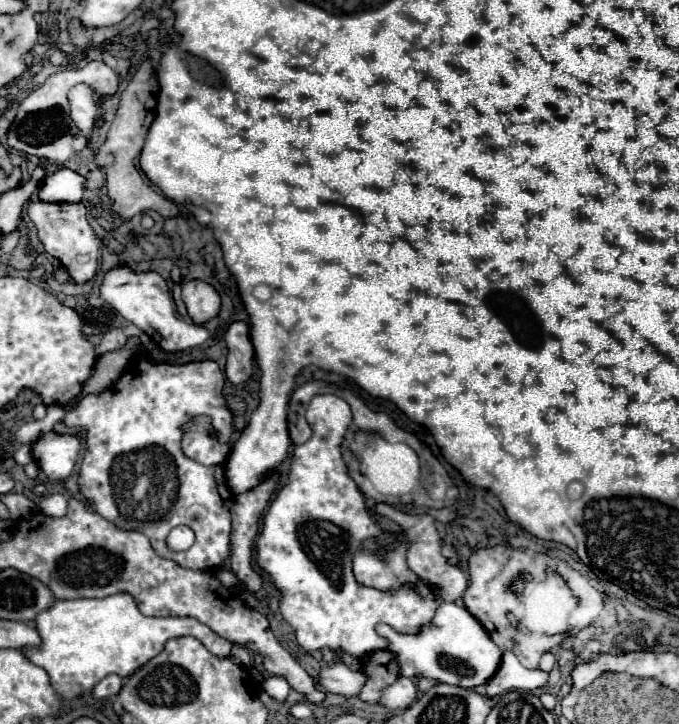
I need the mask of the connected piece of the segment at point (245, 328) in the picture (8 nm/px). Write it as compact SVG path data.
M233 322L227 328L225 334L227 342L227 368L225 376L233 384L241 384L251 378L253 374L253 362L255 362L255 352L253 352L253 342L249 334L249 324L247 322Z

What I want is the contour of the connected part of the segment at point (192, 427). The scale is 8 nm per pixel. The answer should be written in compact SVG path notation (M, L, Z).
M197 418L197 422L191 422L185 426L185 438L183 438L183 452L185 456L201 462L201 464L223 464L227 460L231 446L219 444L203 426L203 418Z

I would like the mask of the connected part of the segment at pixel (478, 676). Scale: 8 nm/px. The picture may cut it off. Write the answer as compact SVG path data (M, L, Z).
M445 602L437 608L433 620L419 628L417 634L401 634L387 624L377 626L377 634L387 640L387 650L395 656L399 654L399 674L401 676L425 676L451 686L475 688L485 684L501 664L501 650L485 634L483 626L465 610L461 604Z

